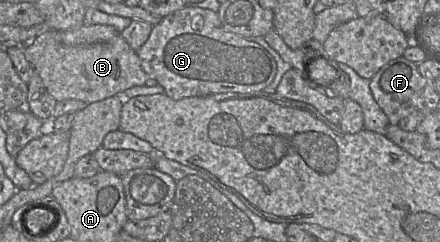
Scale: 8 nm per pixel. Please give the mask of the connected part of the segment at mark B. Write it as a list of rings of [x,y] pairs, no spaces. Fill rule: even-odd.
[[[47,30],[24,46],[24,54],[40,76],[46,91],[57,102],[75,99],[85,104],[93,103],[114,95],[121,95],[123,91],[131,87],[145,85],[148,77],[141,67],[137,52],[120,35],[106,42],[65,46],[58,41],[57,30]]]

